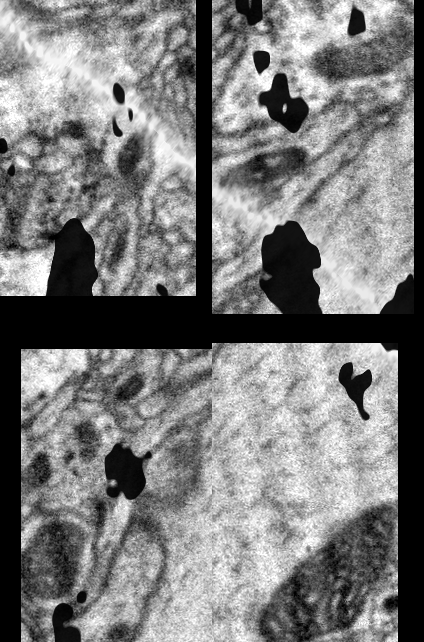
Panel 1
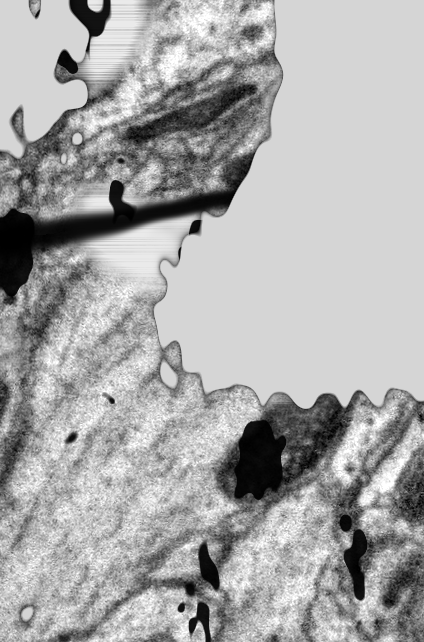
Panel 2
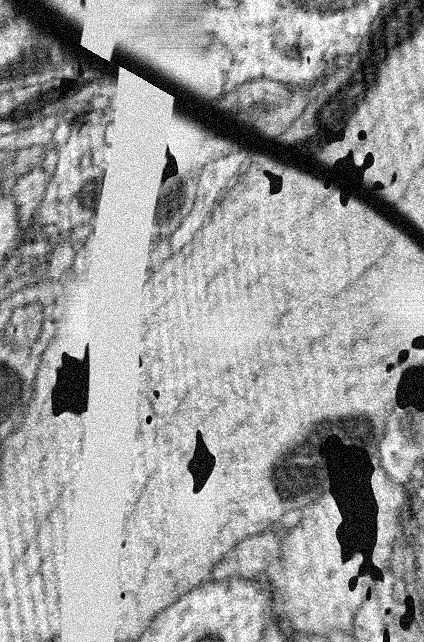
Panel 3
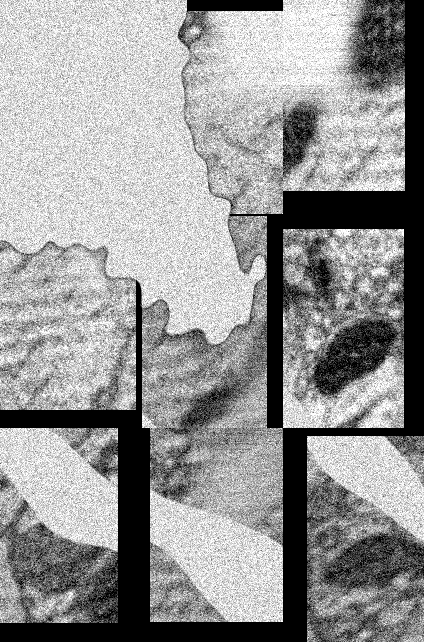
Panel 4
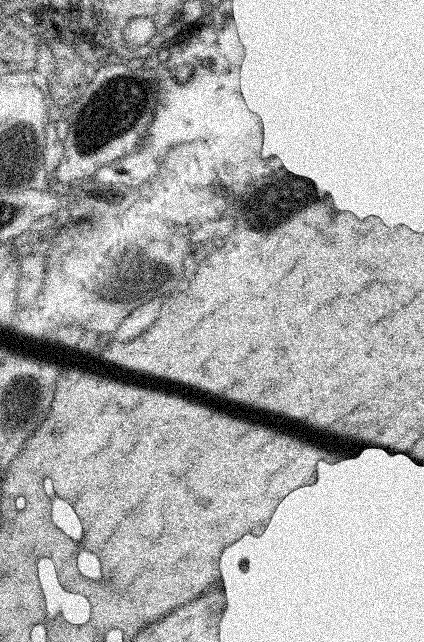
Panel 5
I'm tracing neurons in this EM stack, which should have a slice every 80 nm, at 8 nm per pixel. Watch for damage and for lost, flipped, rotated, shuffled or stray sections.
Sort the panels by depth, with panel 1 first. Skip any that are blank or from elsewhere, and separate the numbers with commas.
1, 2, 3, 5, 4

